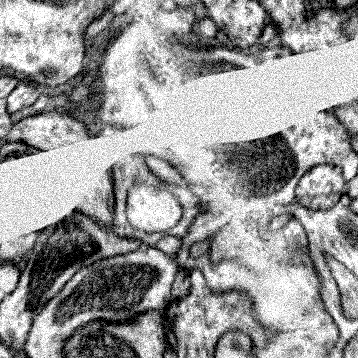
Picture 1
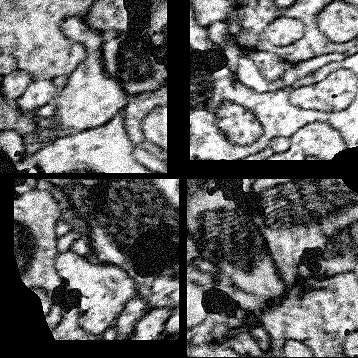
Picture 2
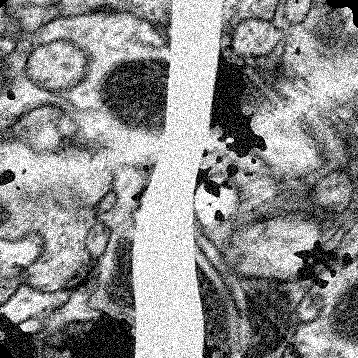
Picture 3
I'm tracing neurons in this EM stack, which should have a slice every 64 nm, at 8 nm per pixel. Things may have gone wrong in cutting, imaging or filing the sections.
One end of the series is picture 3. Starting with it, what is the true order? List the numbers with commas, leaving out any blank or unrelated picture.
3, 1, 2

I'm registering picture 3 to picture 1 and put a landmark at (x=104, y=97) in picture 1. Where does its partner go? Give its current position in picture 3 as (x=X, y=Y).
(x=319, y=180)

